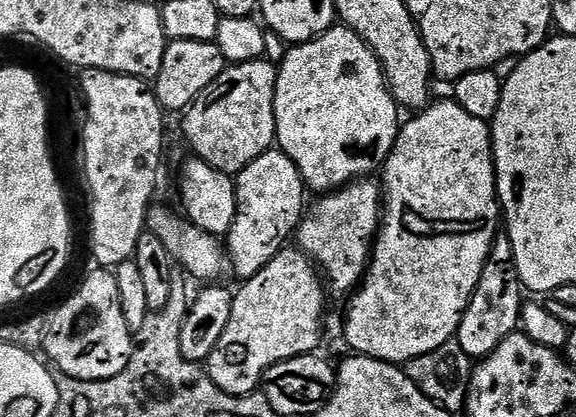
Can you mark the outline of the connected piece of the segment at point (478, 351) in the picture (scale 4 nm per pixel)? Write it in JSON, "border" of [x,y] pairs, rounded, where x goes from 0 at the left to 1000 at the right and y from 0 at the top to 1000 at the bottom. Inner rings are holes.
{"border":[[[873,556],[861,561],[852,612],[807,739],[793,803],[795,825],[819,863],[845,859],[863,835],[863,825],[870,825],[870,815],[903,789],[901,753],[908,746],[911,698],[898,662],[892,626],[885,571]]]}

